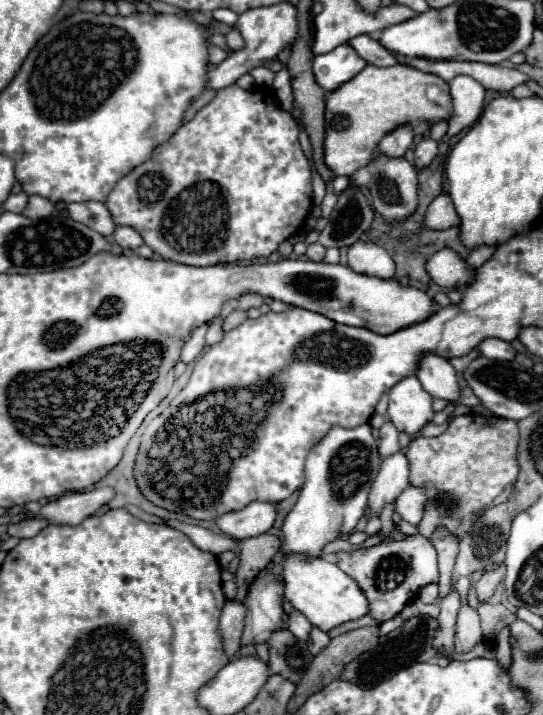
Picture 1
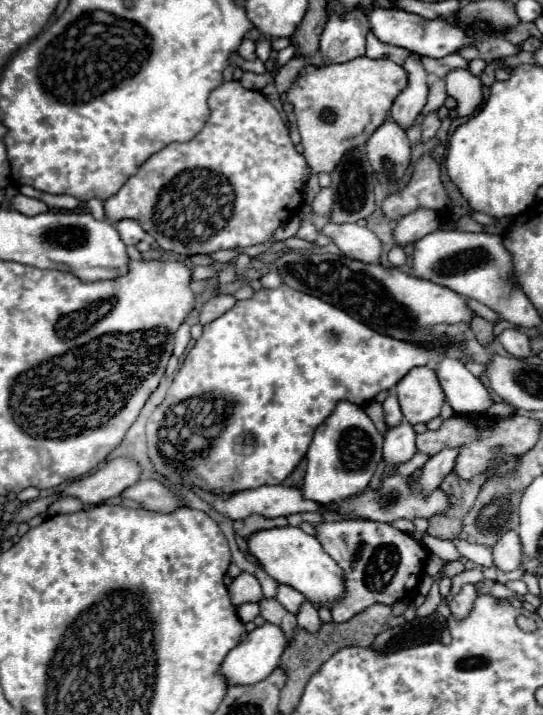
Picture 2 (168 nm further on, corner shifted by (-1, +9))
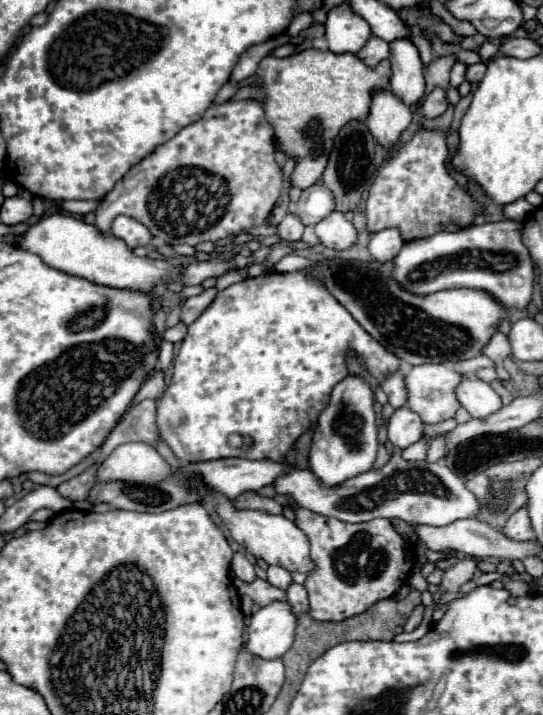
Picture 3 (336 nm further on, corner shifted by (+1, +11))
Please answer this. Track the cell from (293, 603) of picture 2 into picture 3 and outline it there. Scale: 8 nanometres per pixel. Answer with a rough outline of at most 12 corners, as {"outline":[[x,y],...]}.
{"outline":[[270,565],[266,575],[274,587],[288,589],[292,575],[278,565]]}

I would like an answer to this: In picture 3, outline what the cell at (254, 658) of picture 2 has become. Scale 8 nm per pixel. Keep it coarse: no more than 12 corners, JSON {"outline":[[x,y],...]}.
{"outline":[[274,601],[250,617],[248,651],[262,659],[292,647],[298,615]]}

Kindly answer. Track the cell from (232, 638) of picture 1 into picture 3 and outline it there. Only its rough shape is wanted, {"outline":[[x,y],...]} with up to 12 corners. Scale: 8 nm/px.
{"outline":[[234,553],[232,571],[242,581],[256,577],[244,553]]}

